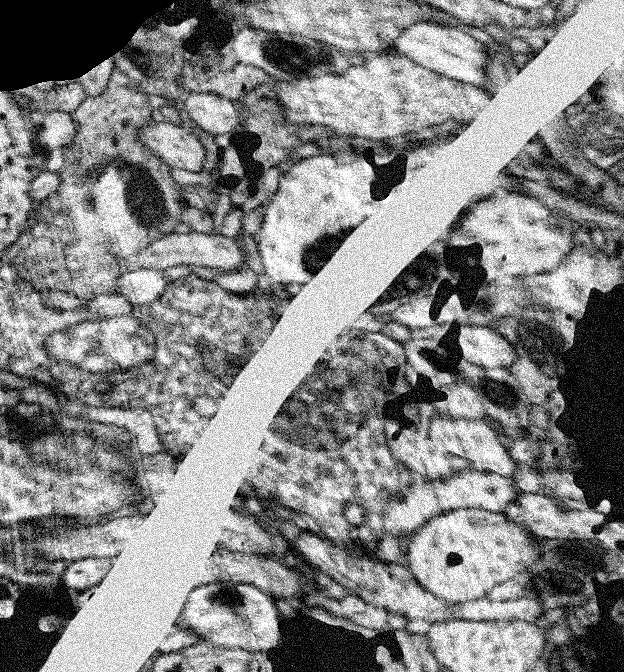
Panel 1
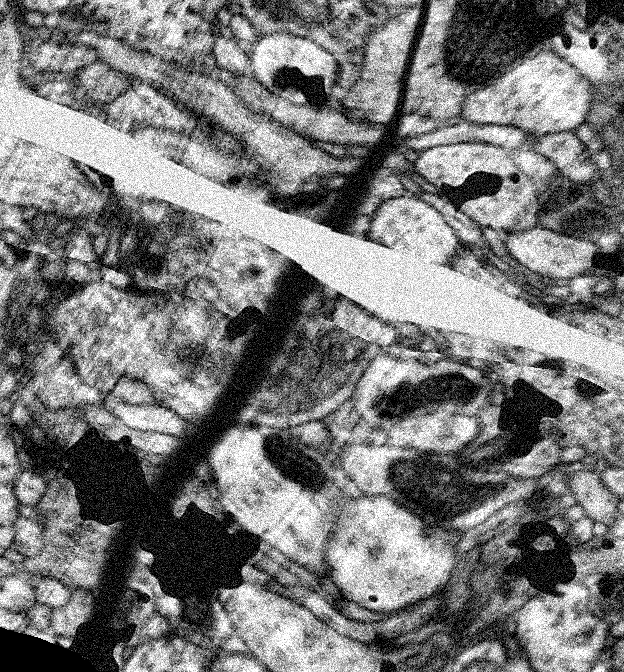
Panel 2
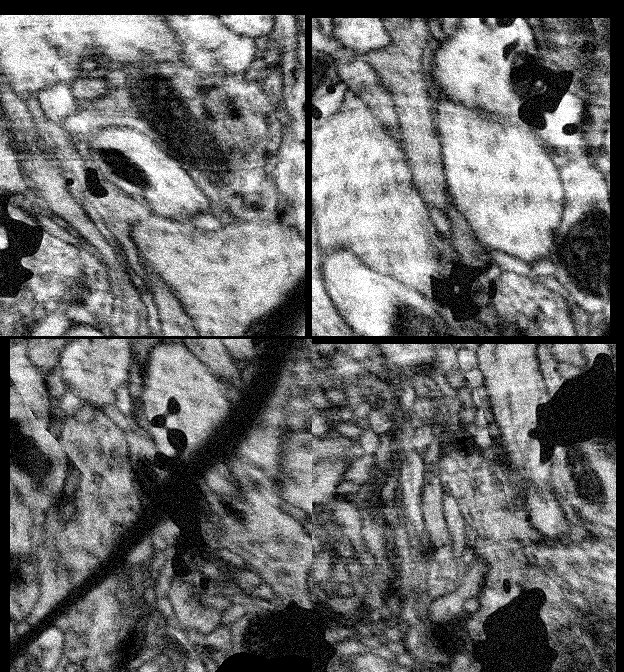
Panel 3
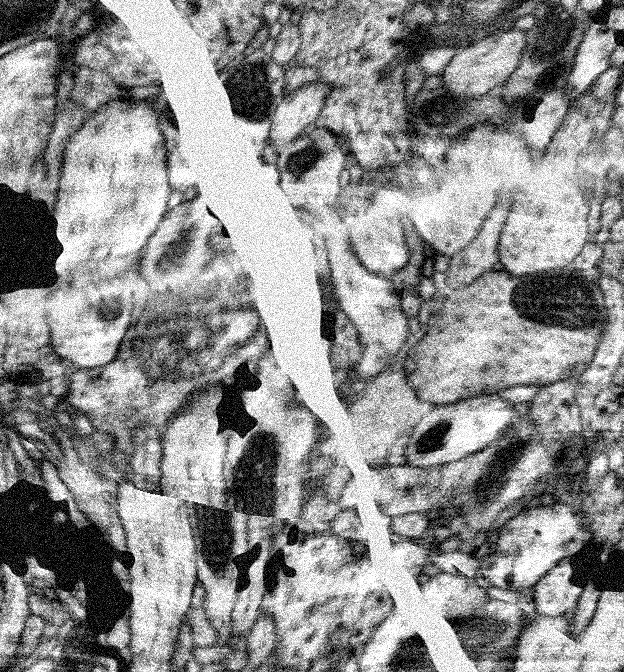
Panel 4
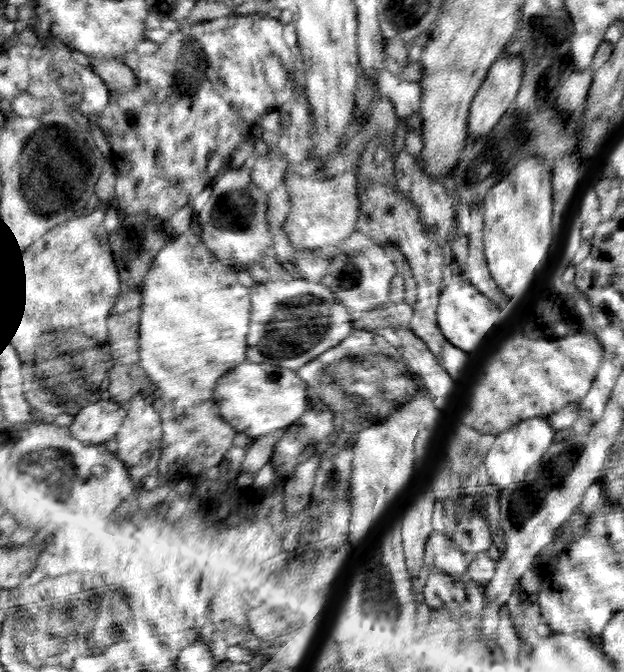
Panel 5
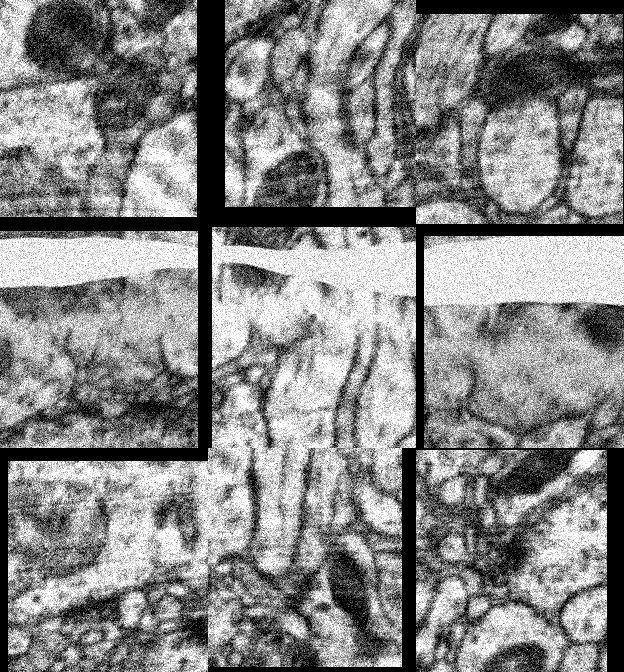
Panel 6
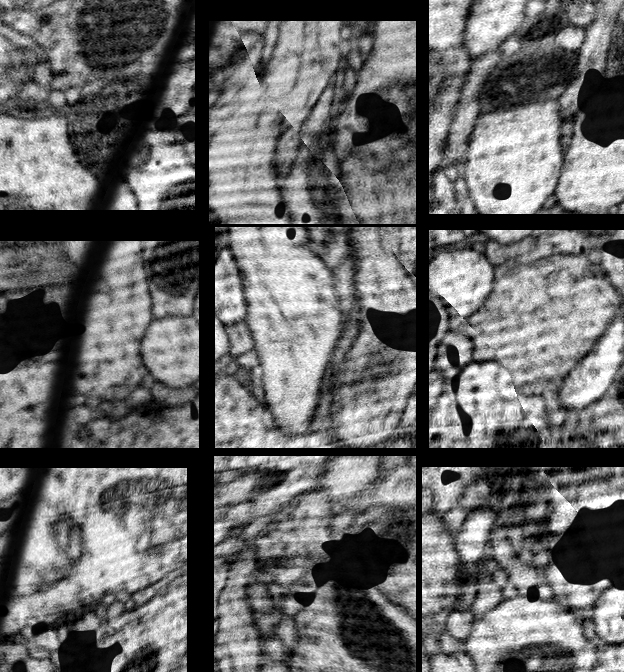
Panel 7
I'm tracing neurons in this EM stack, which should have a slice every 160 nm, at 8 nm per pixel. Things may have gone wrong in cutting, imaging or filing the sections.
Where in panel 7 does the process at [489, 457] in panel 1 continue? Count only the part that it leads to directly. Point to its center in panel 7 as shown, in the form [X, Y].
[457, 281]

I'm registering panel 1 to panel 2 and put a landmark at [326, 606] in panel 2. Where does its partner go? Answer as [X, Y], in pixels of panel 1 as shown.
[407, 147]

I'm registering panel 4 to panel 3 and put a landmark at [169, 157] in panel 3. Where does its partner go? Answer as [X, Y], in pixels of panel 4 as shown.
[474, 453]

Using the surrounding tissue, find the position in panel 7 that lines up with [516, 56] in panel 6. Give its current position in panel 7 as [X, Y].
[502, 68]

